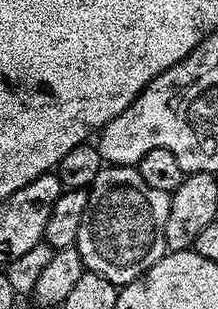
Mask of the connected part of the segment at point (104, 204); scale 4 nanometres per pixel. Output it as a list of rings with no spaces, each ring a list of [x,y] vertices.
[[[105,166],[87,194],[88,205],[74,245],[87,271],[123,286],[134,282],[166,255],[166,222],[172,213],[169,193],[146,186],[135,167]]]

